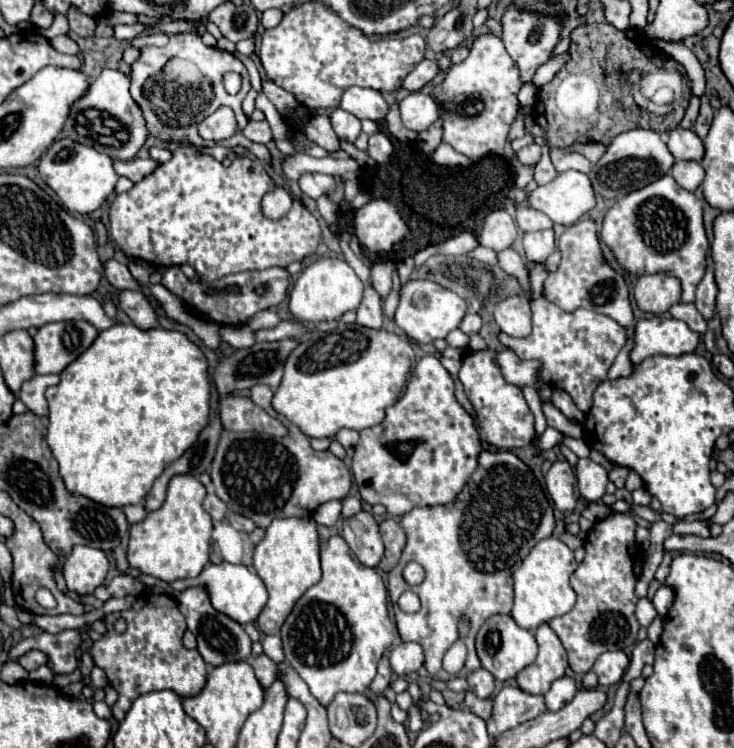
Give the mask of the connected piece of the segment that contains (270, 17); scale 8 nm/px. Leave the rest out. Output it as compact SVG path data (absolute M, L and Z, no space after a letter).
M267 9L267 11L263 11L263 15L261 15L261 25L263 25L265 29L271 29L271 27L275 27L275 25L281 23L281 17L283 17L281 9Z

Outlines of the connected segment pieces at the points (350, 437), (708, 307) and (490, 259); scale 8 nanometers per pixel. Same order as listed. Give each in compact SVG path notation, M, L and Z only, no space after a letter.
M341 429L341 431L337 433L337 441L339 441L345 449L349 449L349 447L353 447L353 445L359 441L359 433L357 433L357 431L351 431L351 429Z
M707 267L705 277L697 285L697 299L695 299L695 307L705 319L711 319L715 315L715 297L717 297L717 285L713 279L713 269Z
M477 247L469 255L475 257L475 259L479 259L479 261L483 261L483 263L491 263L491 265L497 263L497 253L493 249L487 249L487 247Z

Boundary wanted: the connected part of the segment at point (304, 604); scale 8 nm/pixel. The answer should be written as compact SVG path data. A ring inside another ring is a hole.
M341 535L331 537L323 547L321 569L323 569L321 581L305 591L305 595L295 603L293 611L285 619L281 627L281 639L283 639L285 661L301 675L311 695L321 705L327 707L329 701L333 701L333 697L339 691L365 693L369 689L377 671L377 663L383 657L383 653L391 647L397 627L389 619L387 589L383 579L375 569L369 569L357 561L357 557L351 553L349 545Z

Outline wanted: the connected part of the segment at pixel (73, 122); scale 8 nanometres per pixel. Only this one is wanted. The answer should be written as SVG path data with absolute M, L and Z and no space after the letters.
M105 69L89 87L87 95L81 97L73 107L71 107L71 113L65 121L65 127L63 127L65 135L71 137L73 141L81 143L81 145L89 145L105 155L109 155L111 159L133 159L137 155L137 151L143 147L145 139L147 139L147 127L145 127L145 119L143 119L143 113L141 109L137 107L137 103L131 99L131 93L129 93L129 77L123 75L121 71L117 69Z

